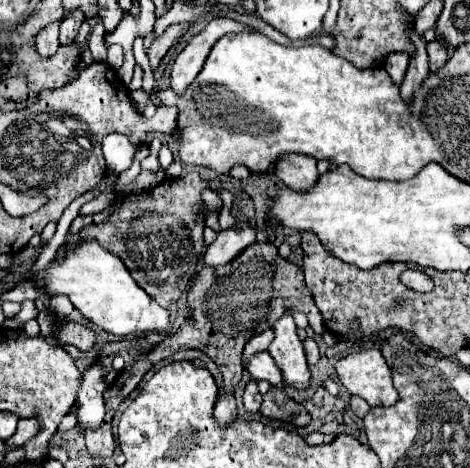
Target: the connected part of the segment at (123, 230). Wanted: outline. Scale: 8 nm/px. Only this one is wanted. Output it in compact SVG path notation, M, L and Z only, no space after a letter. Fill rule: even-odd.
M197 172L179 178L167 178L153 190L143 194L129 194L113 210L113 214L79 232L81 238L95 238L105 250L119 256L133 280L161 306L169 308L187 290L197 272L197 262L203 252L205 220L193 208L203 204L201 192L211 188L211 182Z

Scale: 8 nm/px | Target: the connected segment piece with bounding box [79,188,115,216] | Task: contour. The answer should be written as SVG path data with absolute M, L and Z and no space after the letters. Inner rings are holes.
M109 188L109 190L105 190L103 194L99 194L95 200L91 200L91 202L83 204L83 206L81 206L81 210L79 210L79 214L87 216L87 214L103 212L105 208L109 208L109 204L111 204L113 200L115 200L115 192L113 192L113 188Z

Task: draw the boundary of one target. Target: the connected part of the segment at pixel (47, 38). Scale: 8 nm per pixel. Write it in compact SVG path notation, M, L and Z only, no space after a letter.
M59 20L59 22L51 22L49 26L45 26L45 28L37 34L35 46L37 46L37 54L39 54L41 58L53 56L55 50L59 48L59 24L61 24L61 20Z

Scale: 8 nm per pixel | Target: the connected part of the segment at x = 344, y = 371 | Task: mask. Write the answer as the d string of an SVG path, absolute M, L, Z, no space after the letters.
M361 350L349 354L335 364L341 384L371 406L393 406L399 394L391 380L391 370L381 350Z

